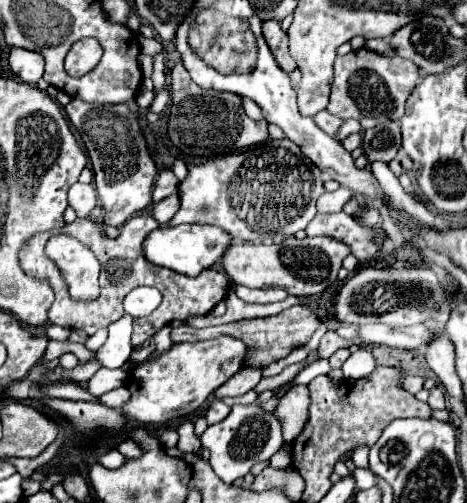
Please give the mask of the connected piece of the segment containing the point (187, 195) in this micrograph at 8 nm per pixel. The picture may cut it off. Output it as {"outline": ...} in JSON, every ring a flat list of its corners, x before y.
{"outline":[[283,138,283,140,267,140,259,146,247,148,239,154,229,154,223,158,207,160,205,164,191,164,189,176,179,186,181,208,177,216,169,220,169,226,179,224,213,224,229,232,235,240,249,240,249,242,263,242,267,236,283,234,291,236,299,230,305,230,307,224,317,214,317,198,323,194,323,172,299,152,299,148]]}

